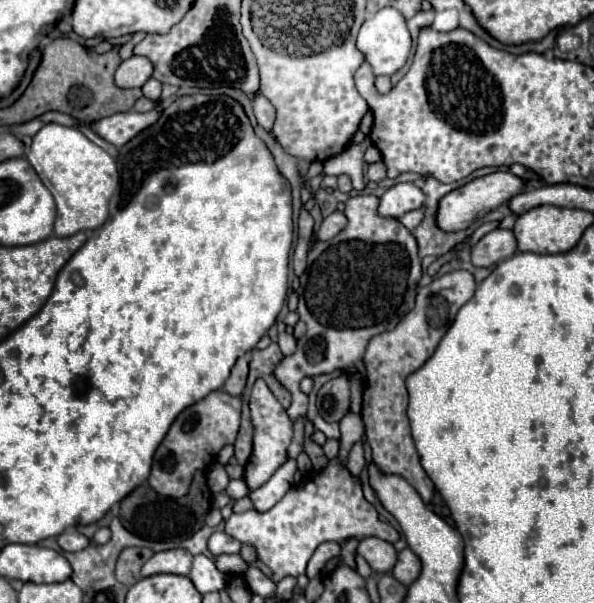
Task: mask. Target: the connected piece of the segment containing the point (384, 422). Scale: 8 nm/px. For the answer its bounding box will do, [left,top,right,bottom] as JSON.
[363,270,477,502]

